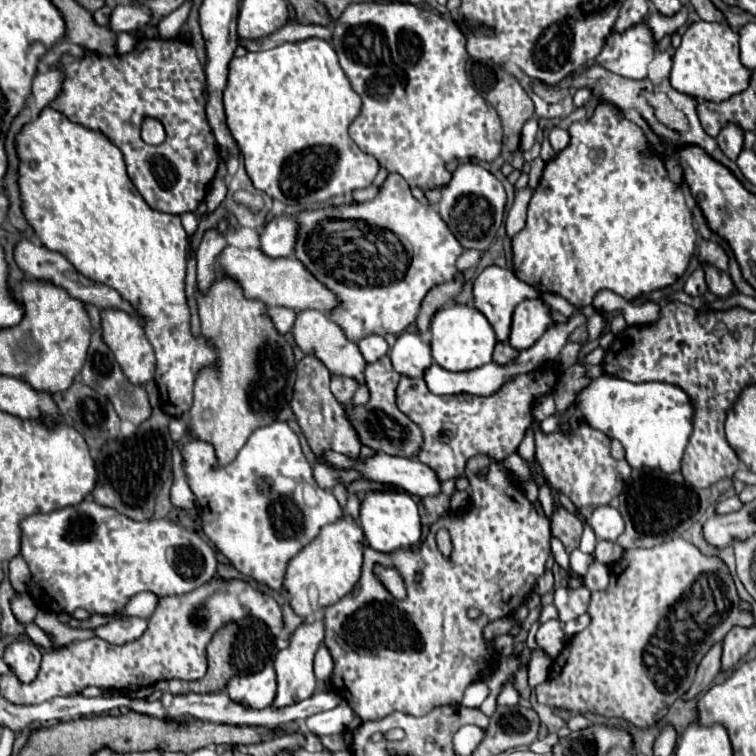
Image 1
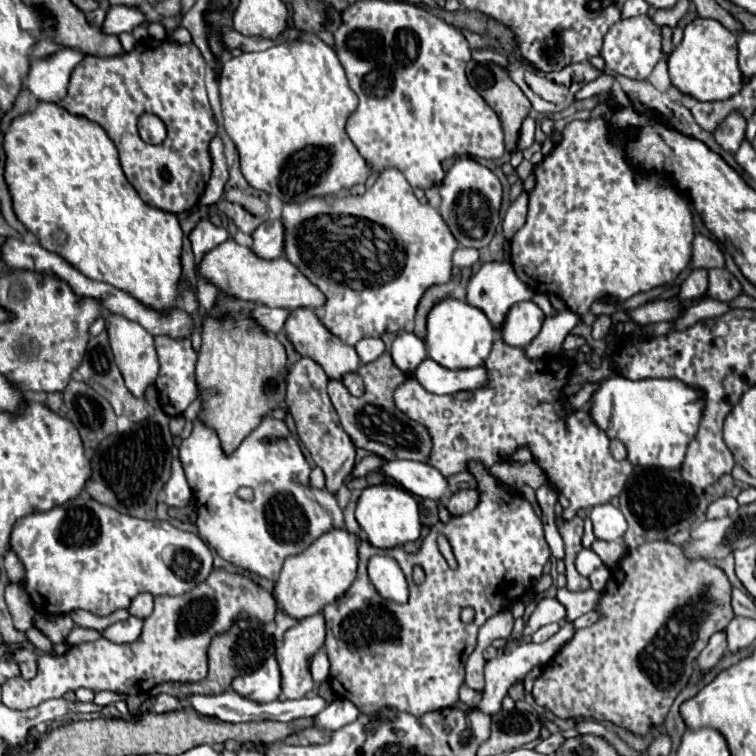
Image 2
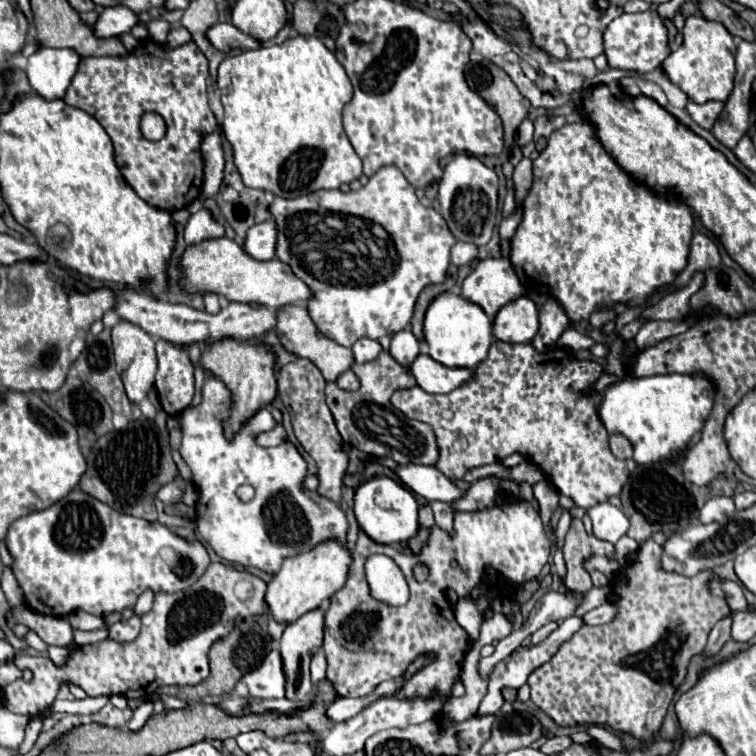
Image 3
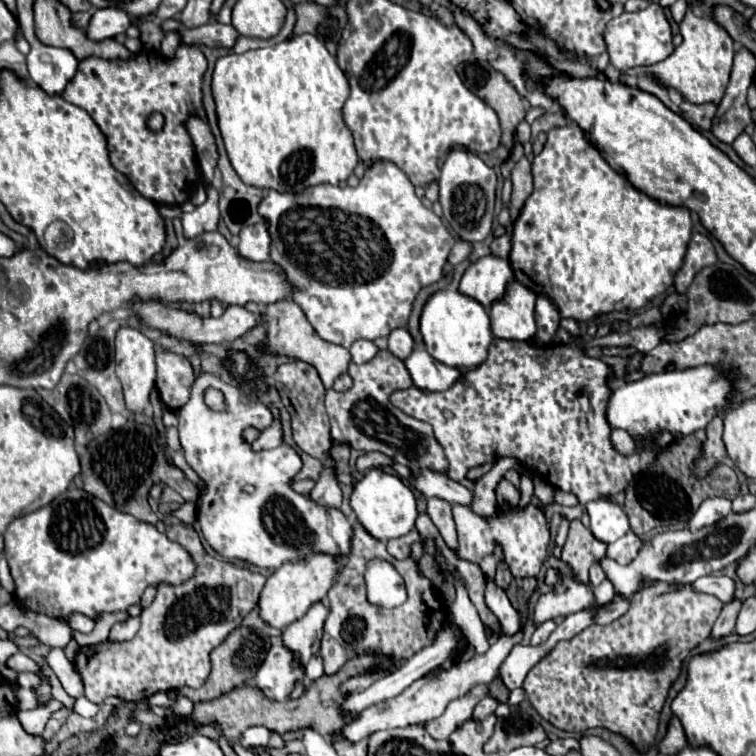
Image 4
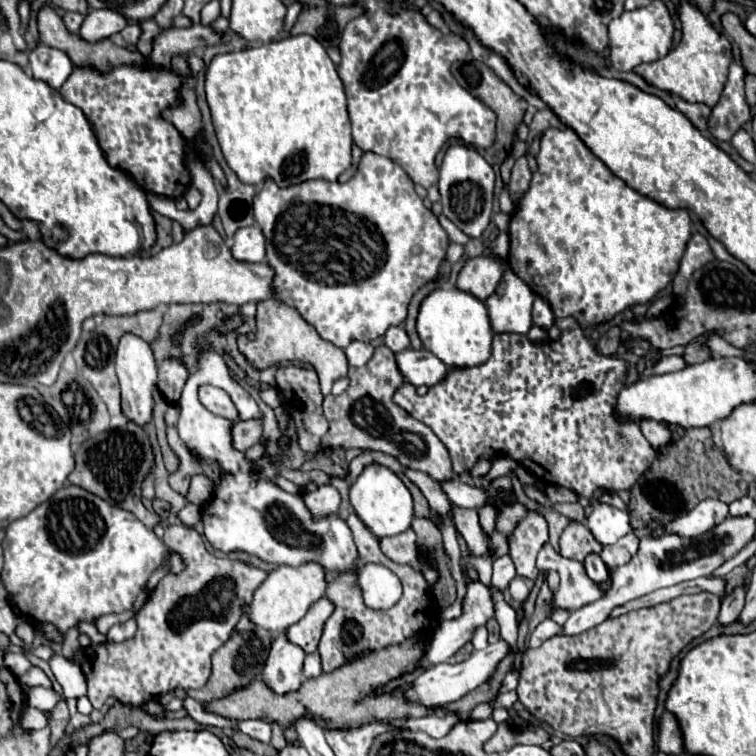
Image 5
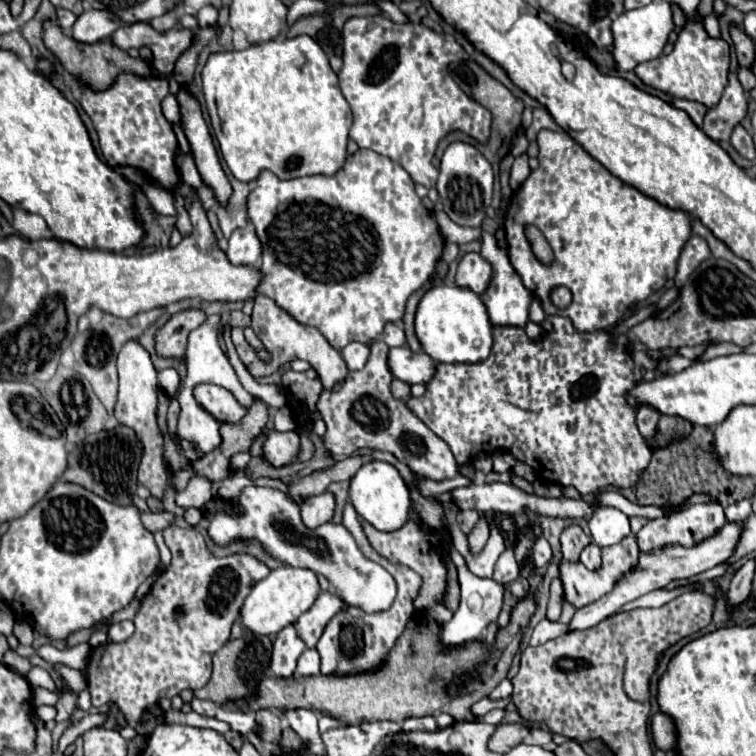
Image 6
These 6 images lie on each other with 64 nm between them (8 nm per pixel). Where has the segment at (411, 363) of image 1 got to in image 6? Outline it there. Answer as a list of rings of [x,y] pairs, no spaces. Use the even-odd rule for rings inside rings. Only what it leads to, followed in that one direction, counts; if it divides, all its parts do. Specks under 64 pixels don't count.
[[[388,322],[388,324],[384,326],[384,332],[382,332],[380,338],[382,338],[388,346],[402,346],[402,344],[406,344],[406,336],[404,336],[402,328],[400,328],[398,324],[392,324],[392,322]]]

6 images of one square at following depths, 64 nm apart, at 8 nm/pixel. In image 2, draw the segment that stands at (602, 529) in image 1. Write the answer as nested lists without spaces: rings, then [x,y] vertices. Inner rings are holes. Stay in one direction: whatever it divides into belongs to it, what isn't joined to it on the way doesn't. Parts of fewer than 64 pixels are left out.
[[[600,504],[590,510],[590,520],[594,524],[594,534],[600,540],[622,540],[626,532],[626,518],[624,514],[612,504]]]

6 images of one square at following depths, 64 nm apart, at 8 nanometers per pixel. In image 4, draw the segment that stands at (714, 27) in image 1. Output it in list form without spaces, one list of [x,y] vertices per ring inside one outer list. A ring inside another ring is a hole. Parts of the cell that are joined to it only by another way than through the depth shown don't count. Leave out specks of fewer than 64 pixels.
[[[690,8],[686,10],[684,20],[680,22],[680,34],[684,34],[682,44],[666,60],[646,66],[644,72],[652,74],[664,88],[668,86],[676,88],[692,104],[704,104],[704,102],[718,104],[724,96],[730,78],[730,68],[734,58],[732,38],[714,20],[700,18]]]

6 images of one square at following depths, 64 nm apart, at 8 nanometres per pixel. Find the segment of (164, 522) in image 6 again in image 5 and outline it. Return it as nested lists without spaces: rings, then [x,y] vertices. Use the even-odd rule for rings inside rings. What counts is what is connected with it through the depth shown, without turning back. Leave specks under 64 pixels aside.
[[[126,424],[116,430],[102,432],[94,438],[88,438],[78,446],[74,452],[74,470],[68,474],[68,482],[76,484],[102,500],[106,500],[112,506],[120,506],[124,510],[130,510],[136,514],[136,518],[146,524],[150,530],[162,522],[158,514],[150,514],[140,500],[140,484],[142,478],[138,474],[146,474],[154,468],[154,452],[152,452],[152,442],[150,436],[146,434],[144,428],[138,428],[136,424]]]

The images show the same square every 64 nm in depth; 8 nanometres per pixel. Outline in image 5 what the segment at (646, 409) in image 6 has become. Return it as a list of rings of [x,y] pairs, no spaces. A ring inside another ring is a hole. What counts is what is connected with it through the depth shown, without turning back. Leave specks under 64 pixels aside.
[[[644,418],[644,420],[640,420],[640,422],[642,422],[642,424],[640,424],[640,430],[642,430],[644,438],[646,438],[656,450],[662,448],[662,444],[668,444],[668,442],[670,442],[670,430],[668,430],[668,428],[662,428],[660,422],[648,420],[648,418]]]

